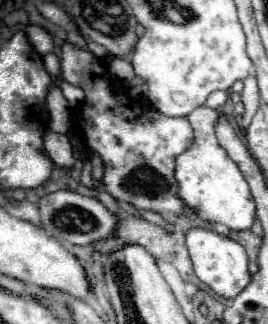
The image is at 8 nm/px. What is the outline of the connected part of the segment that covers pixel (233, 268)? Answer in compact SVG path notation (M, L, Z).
M194 228L194 230L190 230L186 234L186 246L190 250L190 258L192 258L196 276L206 286L210 286L218 296L222 296L222 298L236 298L252 282L252 274L248 270L246 250L238 242L234 242L232 238L220 236L218 232Z

